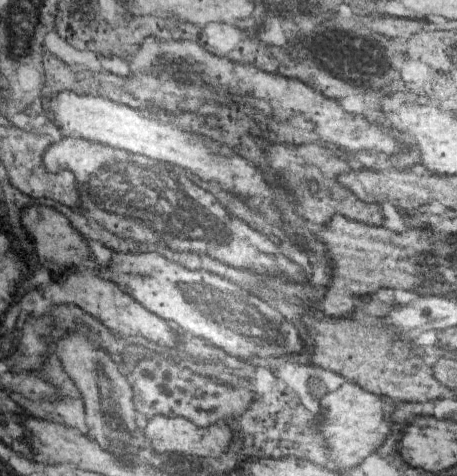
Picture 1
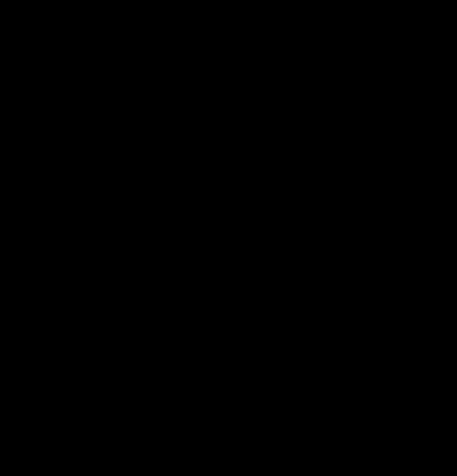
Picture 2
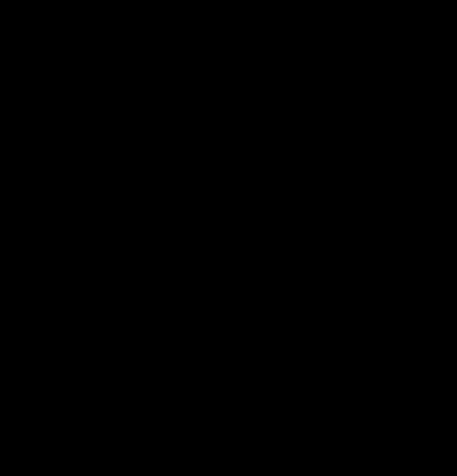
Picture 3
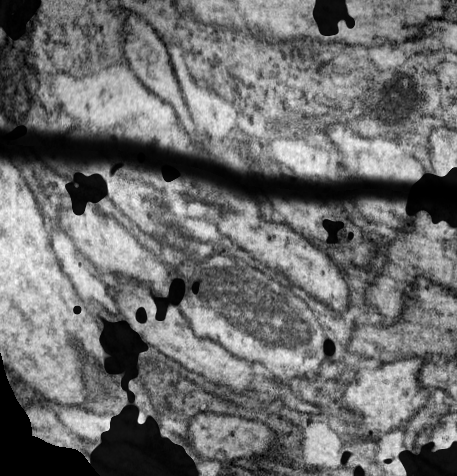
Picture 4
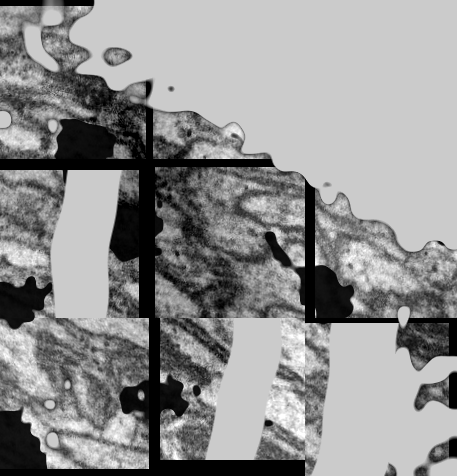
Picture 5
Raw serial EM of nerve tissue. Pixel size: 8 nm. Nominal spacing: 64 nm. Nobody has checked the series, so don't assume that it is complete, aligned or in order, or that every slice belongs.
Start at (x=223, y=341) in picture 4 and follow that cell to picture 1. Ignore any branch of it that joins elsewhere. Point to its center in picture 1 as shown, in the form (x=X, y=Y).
(x=207, y=306)

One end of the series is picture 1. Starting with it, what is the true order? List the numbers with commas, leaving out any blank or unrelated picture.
1, 5, 4

